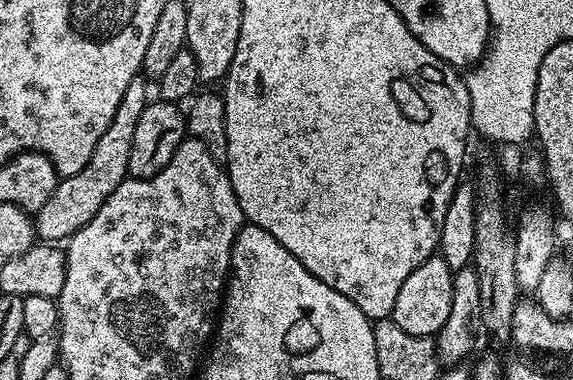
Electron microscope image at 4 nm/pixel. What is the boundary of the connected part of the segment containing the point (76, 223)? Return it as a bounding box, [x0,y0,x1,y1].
[33,76,152,244]

